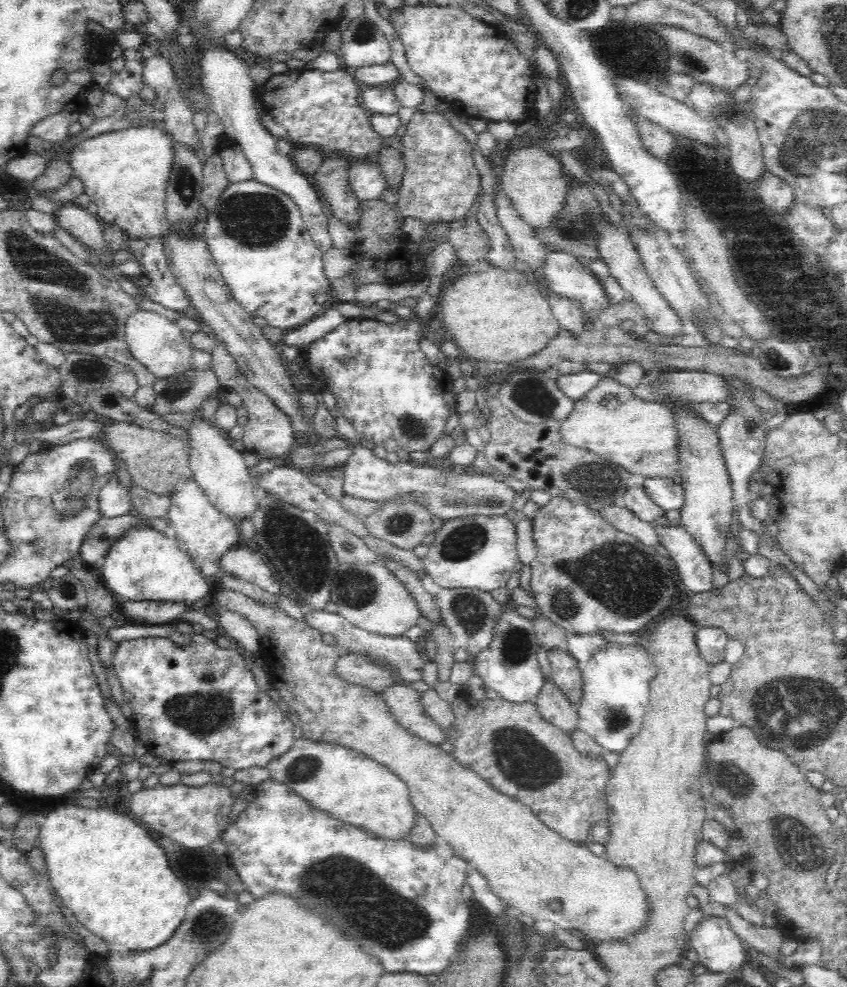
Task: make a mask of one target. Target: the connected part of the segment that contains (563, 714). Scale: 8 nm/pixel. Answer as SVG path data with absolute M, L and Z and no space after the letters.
M552 679L544 680L535 705L546 722L553 724L568 735L576 730L578 726L576 706L564 696Z

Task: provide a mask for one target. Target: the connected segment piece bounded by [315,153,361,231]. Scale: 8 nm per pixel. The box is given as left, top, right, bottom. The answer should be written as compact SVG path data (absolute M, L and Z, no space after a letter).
M332 153L324 158L315 178L328 214L340 219L353 231L361 215L361 204L350 189L348 170L351 165L352 162L340 153Z

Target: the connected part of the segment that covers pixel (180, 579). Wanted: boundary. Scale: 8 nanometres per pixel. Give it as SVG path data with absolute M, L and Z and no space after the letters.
M134 527L123 534L109 548L100 574L105 588L117 602L160 601L180 602L189 606L208 596L210 586L202 576L198 564L176 538L168 538L164 532L150 527Z

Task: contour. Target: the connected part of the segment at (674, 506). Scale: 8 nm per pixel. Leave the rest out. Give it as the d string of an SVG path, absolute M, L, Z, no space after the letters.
M654 478L645 479L644 491L663 511L680 510L682 508L685 492L681 484L672 479Z

